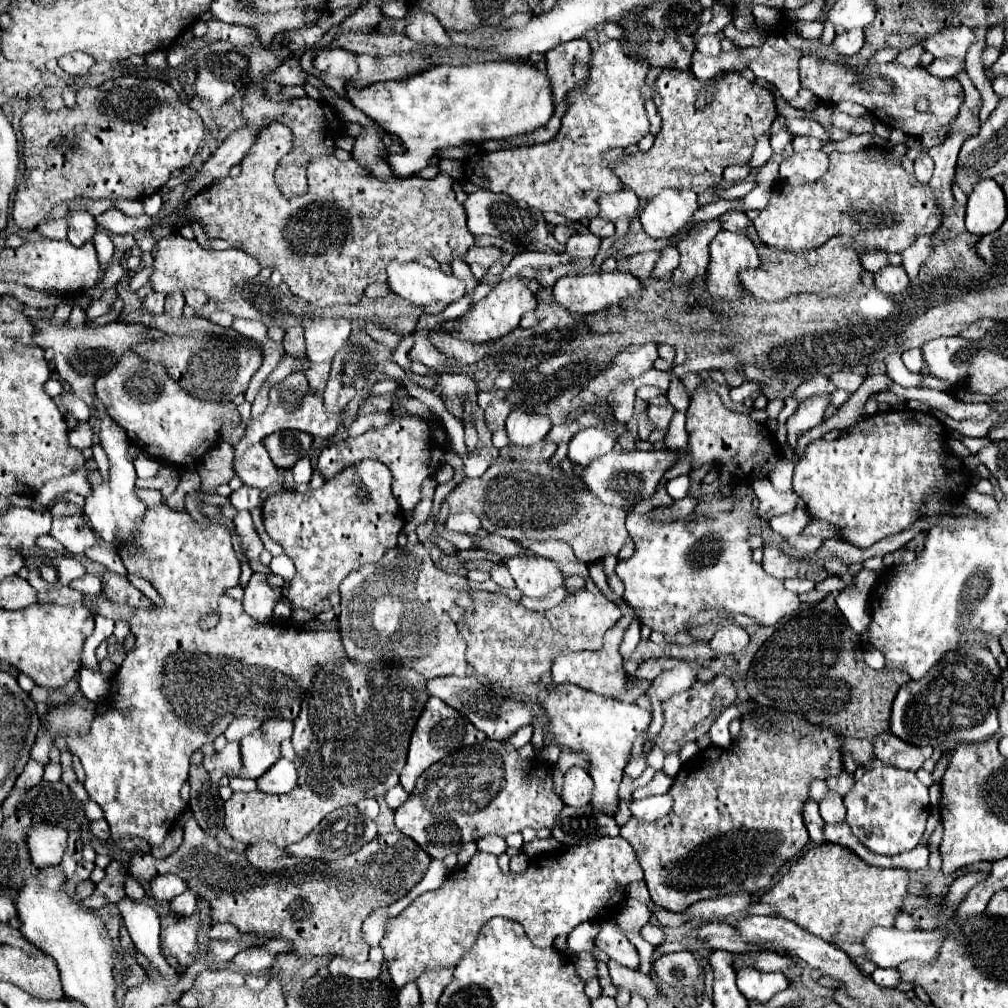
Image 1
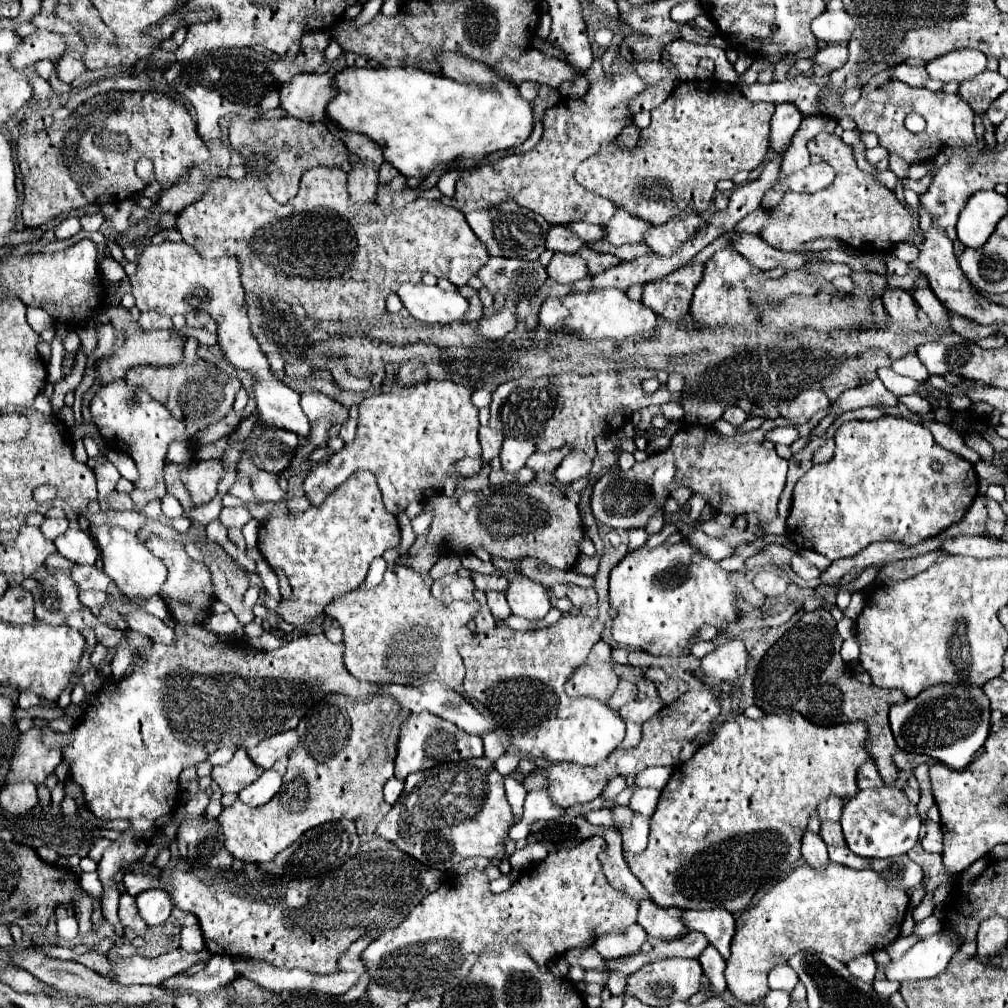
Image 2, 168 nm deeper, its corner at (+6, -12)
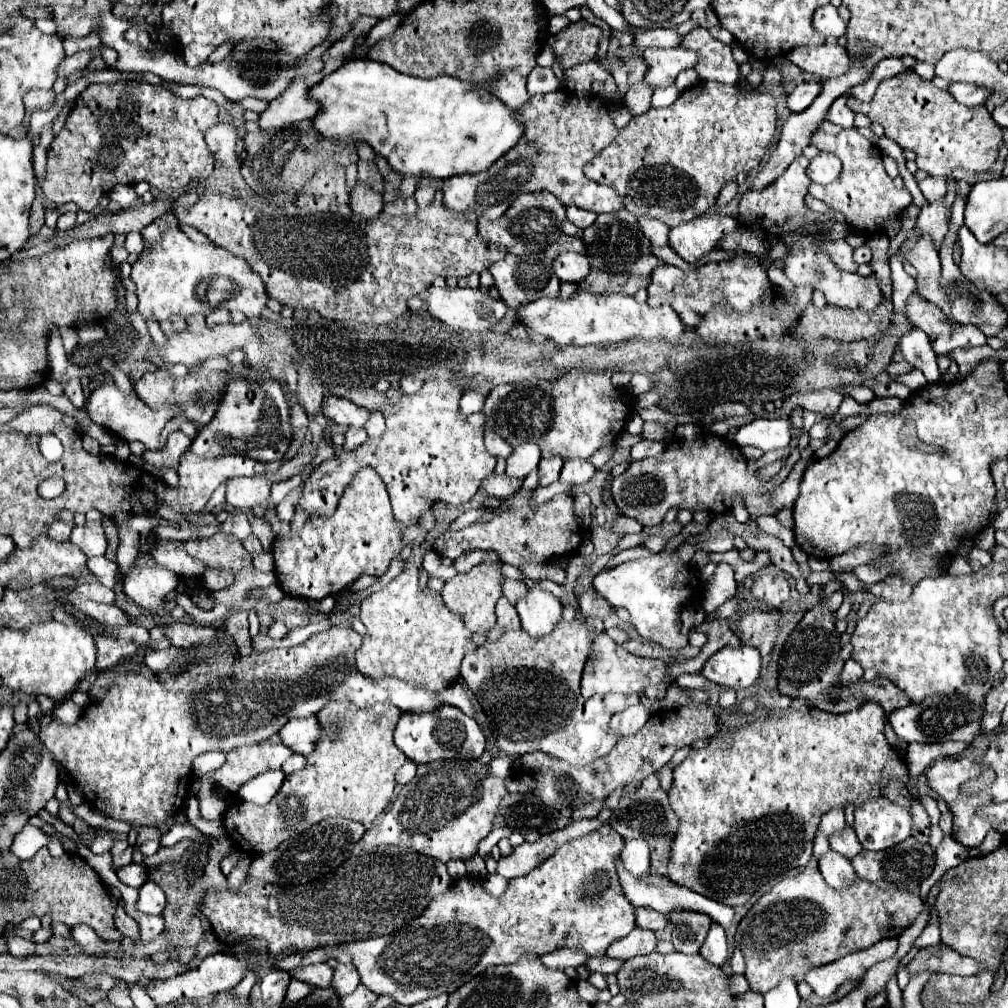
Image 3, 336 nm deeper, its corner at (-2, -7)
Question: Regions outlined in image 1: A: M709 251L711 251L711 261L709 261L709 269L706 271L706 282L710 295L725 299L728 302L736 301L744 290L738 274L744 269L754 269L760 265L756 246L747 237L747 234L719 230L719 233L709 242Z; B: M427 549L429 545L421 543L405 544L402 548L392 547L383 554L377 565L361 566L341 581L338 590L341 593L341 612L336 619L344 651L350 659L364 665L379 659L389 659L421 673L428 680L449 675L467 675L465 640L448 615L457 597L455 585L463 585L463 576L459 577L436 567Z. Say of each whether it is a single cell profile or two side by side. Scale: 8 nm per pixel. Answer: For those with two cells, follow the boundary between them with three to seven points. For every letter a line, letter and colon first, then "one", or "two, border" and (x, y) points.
A: one
B: one

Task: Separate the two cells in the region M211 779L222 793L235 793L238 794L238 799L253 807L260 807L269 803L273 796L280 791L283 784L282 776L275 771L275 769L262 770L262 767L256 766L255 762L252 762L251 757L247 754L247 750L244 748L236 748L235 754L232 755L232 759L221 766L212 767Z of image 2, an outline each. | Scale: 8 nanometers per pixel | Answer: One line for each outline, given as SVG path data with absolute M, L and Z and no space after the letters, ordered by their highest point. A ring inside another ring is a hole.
M236 748L232 759L221 766L212 767L211 779L222 793L238 794L263 775L262 767L256 766L244 748Z
M266 769L263 775L238 793L238 799L250 805L251 808L260 807L273 799L273 796L280 791L282 784L282 776L275 769Z

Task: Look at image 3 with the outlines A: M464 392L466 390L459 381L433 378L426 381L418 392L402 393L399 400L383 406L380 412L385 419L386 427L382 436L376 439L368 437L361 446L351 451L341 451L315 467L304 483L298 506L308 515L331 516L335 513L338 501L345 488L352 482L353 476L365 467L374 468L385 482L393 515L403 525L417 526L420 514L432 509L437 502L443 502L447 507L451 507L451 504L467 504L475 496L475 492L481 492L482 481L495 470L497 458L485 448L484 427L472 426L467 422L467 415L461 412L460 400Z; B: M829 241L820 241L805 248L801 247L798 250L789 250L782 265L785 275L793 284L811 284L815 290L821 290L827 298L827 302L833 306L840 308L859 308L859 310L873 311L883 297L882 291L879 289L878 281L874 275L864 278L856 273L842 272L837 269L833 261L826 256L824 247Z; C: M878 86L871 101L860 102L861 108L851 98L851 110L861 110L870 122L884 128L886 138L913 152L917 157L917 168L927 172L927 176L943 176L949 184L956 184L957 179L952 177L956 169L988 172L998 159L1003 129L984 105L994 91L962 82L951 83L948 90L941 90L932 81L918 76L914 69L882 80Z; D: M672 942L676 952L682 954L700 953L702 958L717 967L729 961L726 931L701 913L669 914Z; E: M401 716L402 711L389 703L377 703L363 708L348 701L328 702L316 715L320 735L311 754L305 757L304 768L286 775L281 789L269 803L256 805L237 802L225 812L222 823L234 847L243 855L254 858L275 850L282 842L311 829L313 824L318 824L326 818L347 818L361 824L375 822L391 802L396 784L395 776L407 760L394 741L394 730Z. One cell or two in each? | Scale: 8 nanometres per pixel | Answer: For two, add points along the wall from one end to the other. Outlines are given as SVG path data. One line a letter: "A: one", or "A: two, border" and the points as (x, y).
A: one
B: one
C: two, border (948, 90), (961, 103), (966, 105), (983, 105)
D: two, border (713, 924), (710, 926), (700, 946), (700, 952)
E: one

